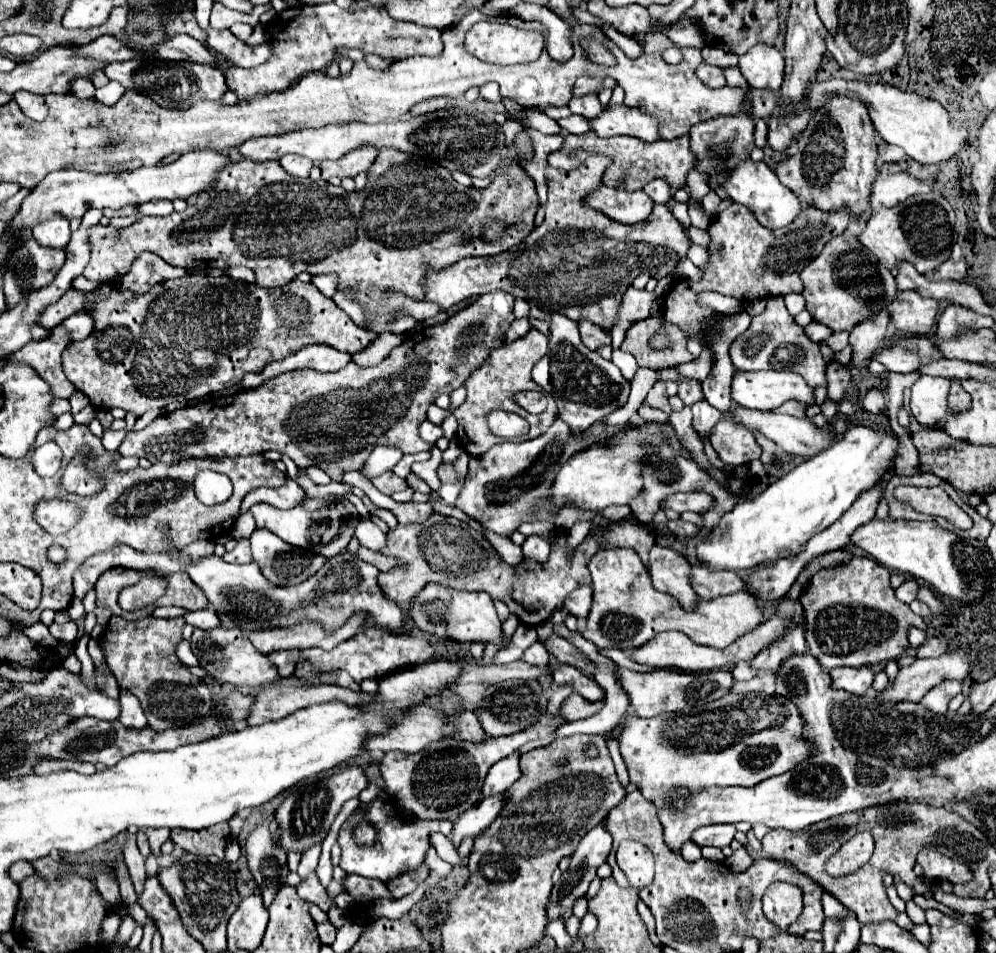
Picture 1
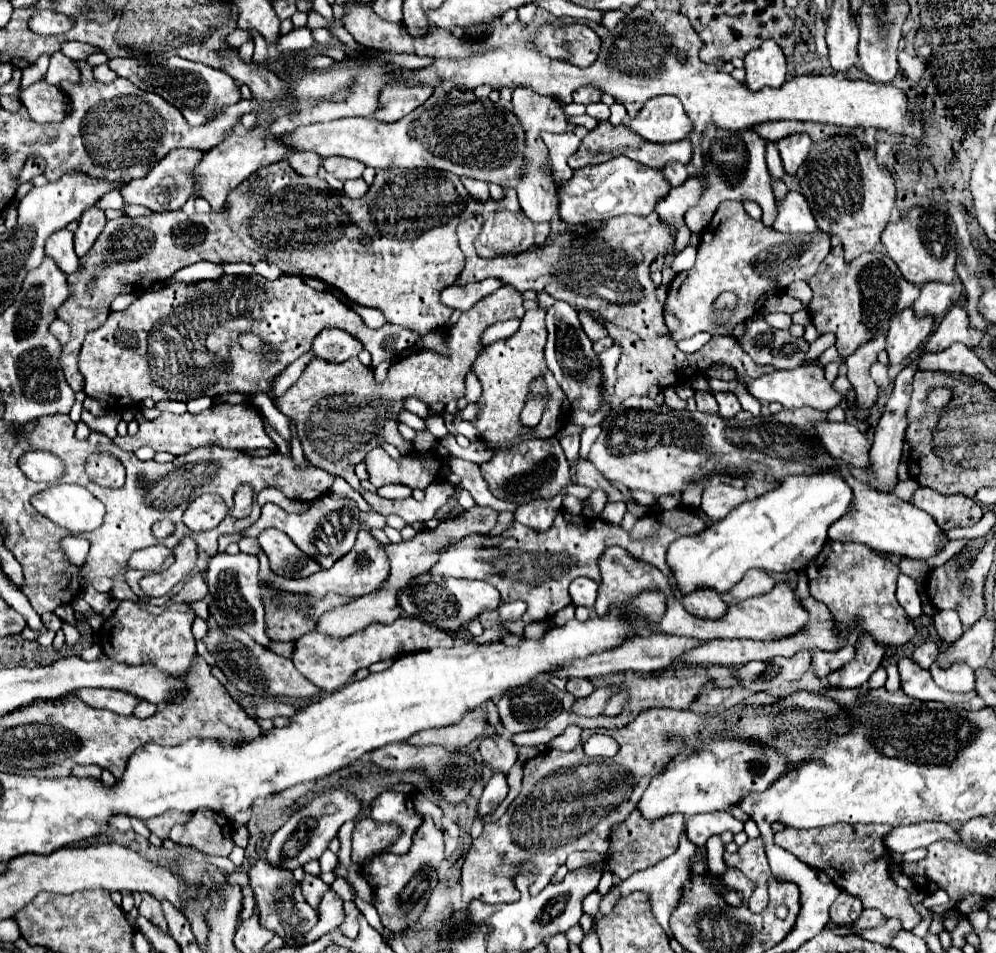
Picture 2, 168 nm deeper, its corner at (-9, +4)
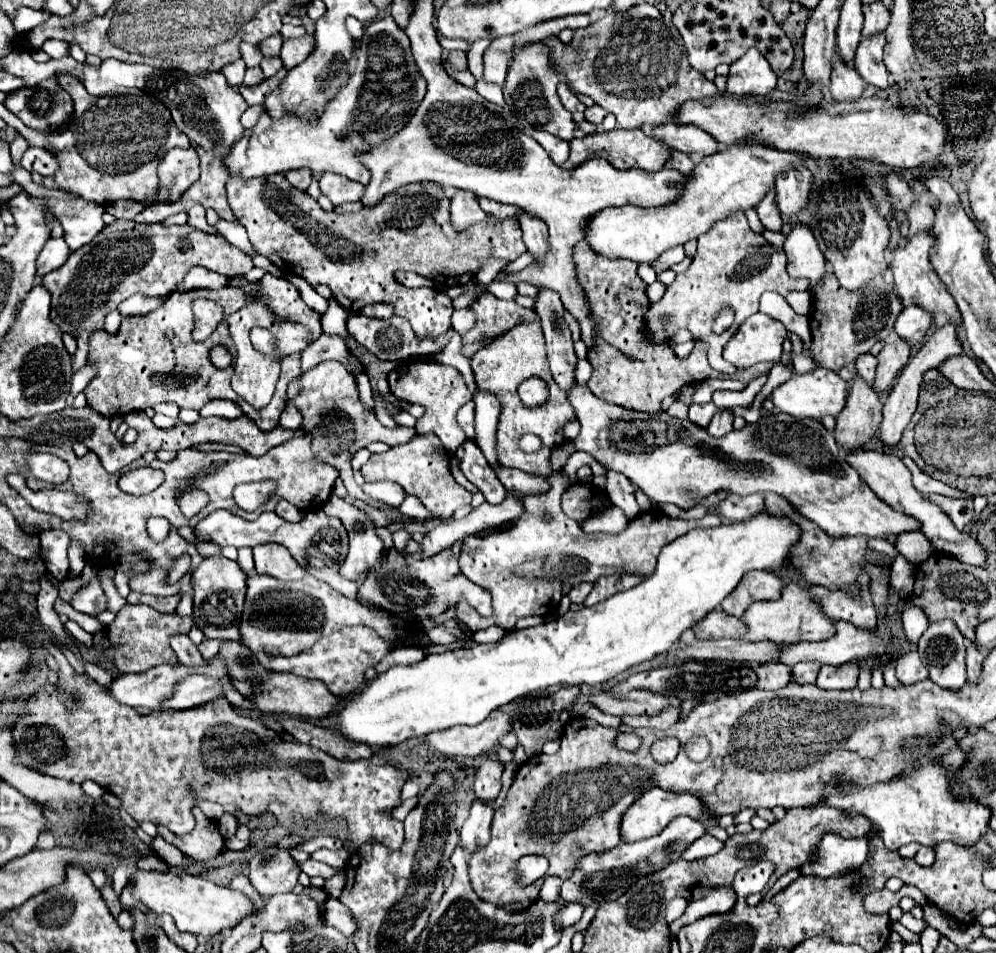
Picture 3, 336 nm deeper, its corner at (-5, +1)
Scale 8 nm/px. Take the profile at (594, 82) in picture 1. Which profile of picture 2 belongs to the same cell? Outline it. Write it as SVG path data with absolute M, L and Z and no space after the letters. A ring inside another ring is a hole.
M583 86L583 88L575 90L575 94L573 94L573 102L577 102L577 104L585 104L585 106L587 106L587 104L599 102L601 96L603 96L601 90L597 90L597 88L593 88L593 86Z

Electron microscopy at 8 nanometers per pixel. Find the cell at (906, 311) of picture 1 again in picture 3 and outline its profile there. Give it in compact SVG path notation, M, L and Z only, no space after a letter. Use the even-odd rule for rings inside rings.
M891 333L881 353L877 355L879 365L877 365L875 389L887 391L893 385L893 379L899 375L899 371L907 365L909 357L911 357L911 345L897 333Z

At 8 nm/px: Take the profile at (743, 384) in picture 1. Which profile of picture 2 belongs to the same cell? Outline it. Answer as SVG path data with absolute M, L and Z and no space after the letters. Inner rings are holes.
M799 366L793 370L775 370L771 374L765 374L757 380L753 380L751 384L747 384L747 390L751 396L755 396L759 402L779 402L783 404L783 408L787 410L795 410L795 408L803 408L803 406L811 406L815 410L831 410L841 402L841 394L833 388L833 384L827 382L825 378L825 370L823 366Z

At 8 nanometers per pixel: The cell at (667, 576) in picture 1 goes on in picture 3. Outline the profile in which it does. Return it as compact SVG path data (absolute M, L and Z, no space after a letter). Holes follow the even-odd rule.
M713 609L693 625L693 633L697 639L739 639L745 633L745 625L741 619L723 613L723 609Z

